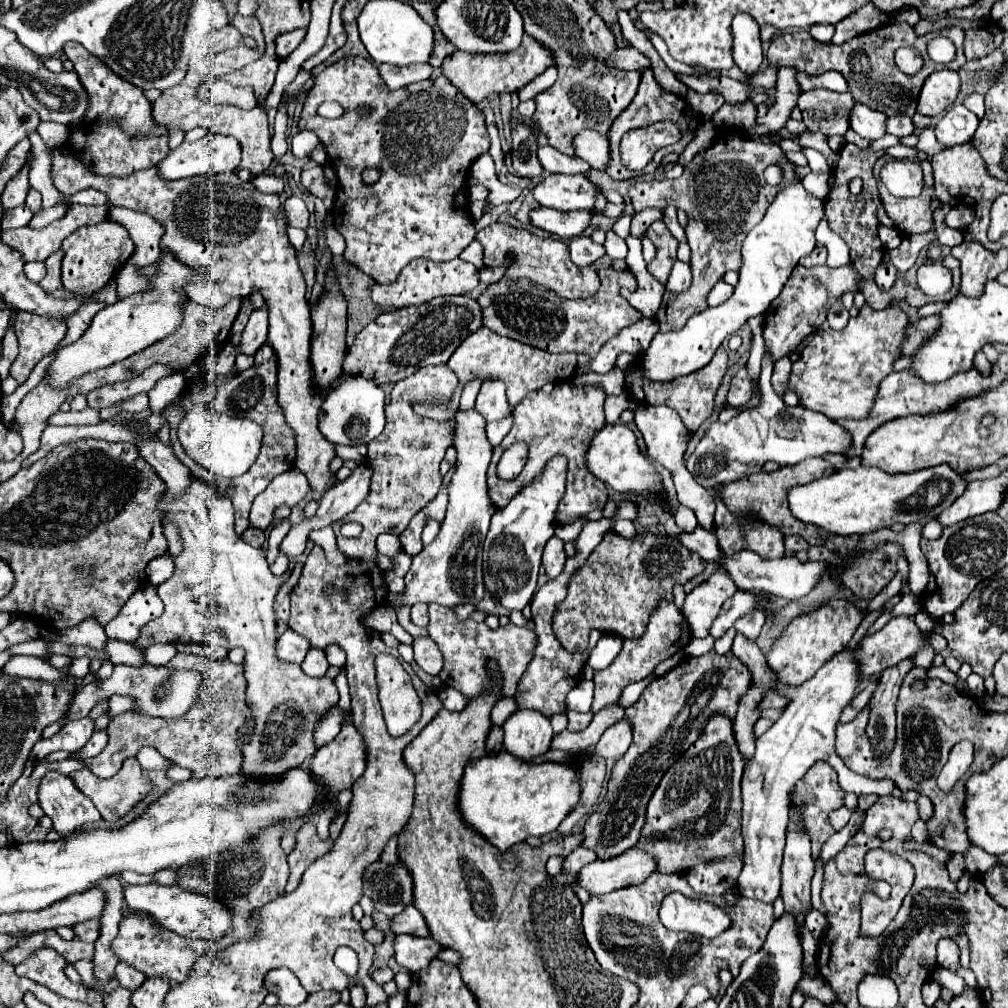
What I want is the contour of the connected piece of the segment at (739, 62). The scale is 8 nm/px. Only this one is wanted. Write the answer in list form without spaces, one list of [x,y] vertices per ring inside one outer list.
[[[737,13],[731,25],[733,33],[733,61],[743,73],[755,73],[763,61],[763,43],[759,25],[749,13]]]

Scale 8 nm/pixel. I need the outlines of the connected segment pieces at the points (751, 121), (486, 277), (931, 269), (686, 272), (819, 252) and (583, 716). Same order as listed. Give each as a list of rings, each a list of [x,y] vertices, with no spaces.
[[[749,101],[729,105],[725,103],[713,116],[712,121],[723,129],[739,127],[739,129],[751,129],[757,125],[757,113]]]
[[[483,267],[483,269],[479,271],[479,281],[481,281],[481,283],[485,283],[485,285],[497,283],[501,277],[503,277],[503,269],[491,269],[491,267]]]
[[[925,263],[917,271],[917,285],[925,295],[945,295],[953,287],[951,271],[941,263]]]
[[[675,261],[669,281],[665,283],[665,289],[671,293],[681,293],[689,289],[689,285],[691,285],[691,265],[685,261]]]
[[[817,245],[813,249],[813,253],[809,253],[807,257],[803,257],[799,263],[803,267],[815,267],[815,265],[823,265],[827,261],[827,249],[823,245]]]
[[[569,711],[567,717],[569,717],[569,731],[581,731],[581,729],[585,729],[585,727],[591,723],[591,719],[593,719],[593,711],[589,711],[589,713]]]

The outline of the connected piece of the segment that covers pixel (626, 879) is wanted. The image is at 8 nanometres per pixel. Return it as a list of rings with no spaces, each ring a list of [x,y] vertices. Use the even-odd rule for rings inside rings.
[[[633,847],[609,861],[597,859],[585,865],[579,871],[577,881],[567,883],[565,887],[573,889],[573,893],[577,893],[579,889],[587,889],[591,895],[609,893],[609,891],[615,891],[627,885],[643,883],[655,871],[653,863],[655,863],[653,857]]]

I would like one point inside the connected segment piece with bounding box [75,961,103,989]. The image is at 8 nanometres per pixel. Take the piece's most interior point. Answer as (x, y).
(85, 968)

